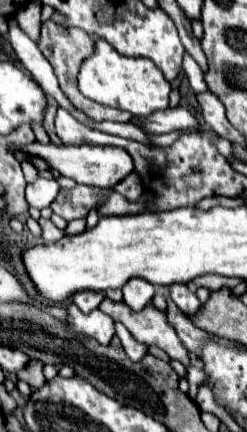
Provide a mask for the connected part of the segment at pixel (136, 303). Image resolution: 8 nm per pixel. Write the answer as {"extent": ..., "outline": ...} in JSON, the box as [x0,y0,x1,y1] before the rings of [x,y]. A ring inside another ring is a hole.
{"extent":[123,277,155,311],"outline":[[[139,277],[129,279],[123,287],[123,301],[135,311],[141,311],[145,305],[149,305],[153,295],[155,295],[155,287]]]}

